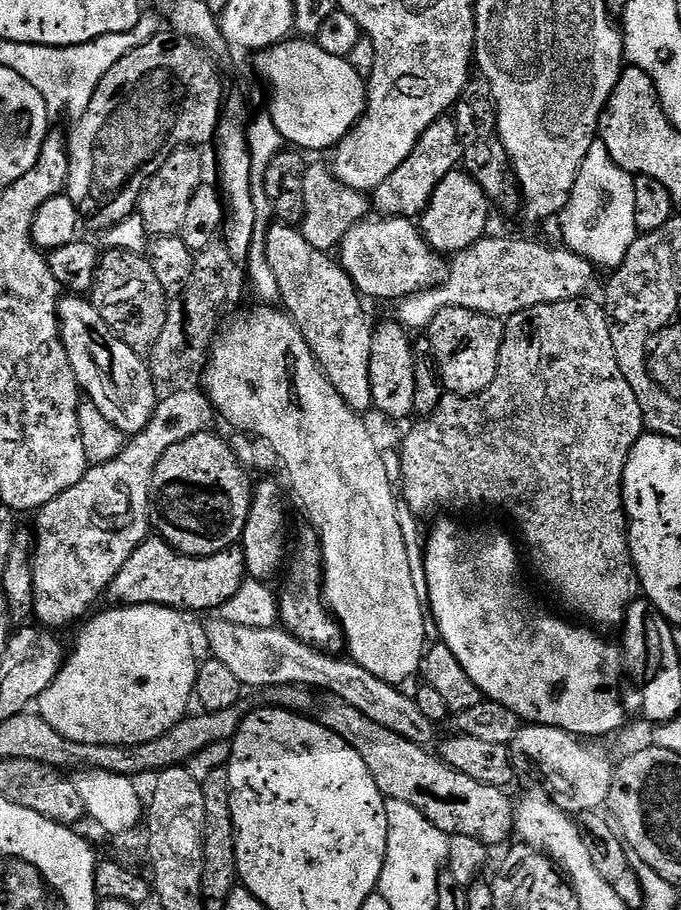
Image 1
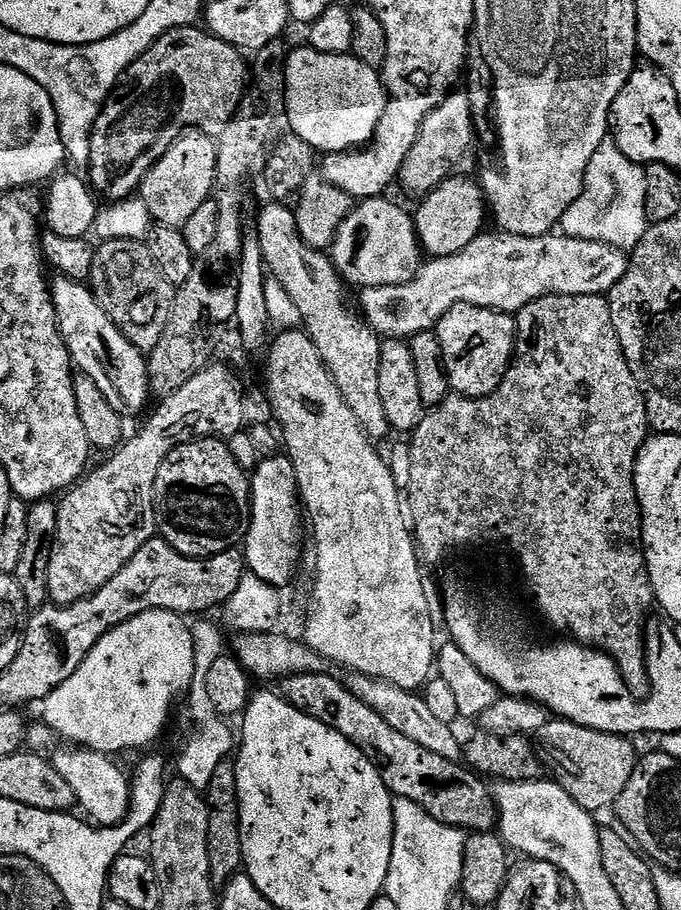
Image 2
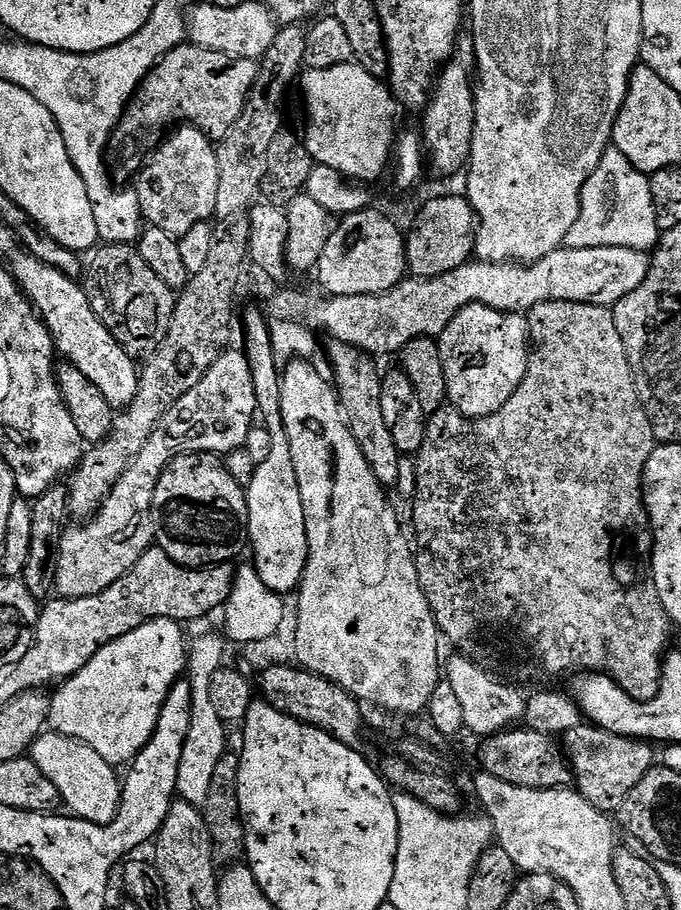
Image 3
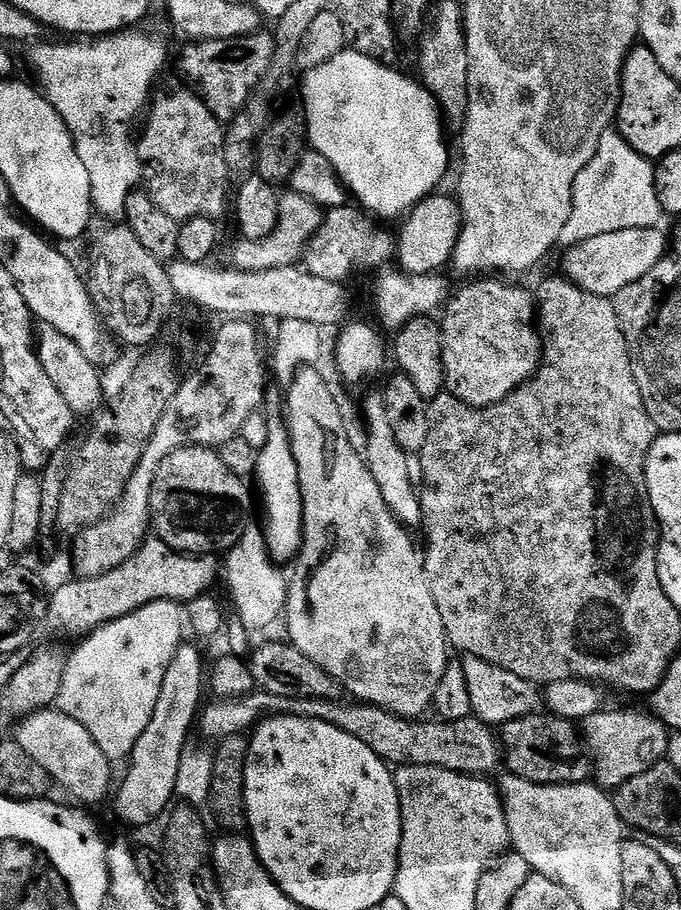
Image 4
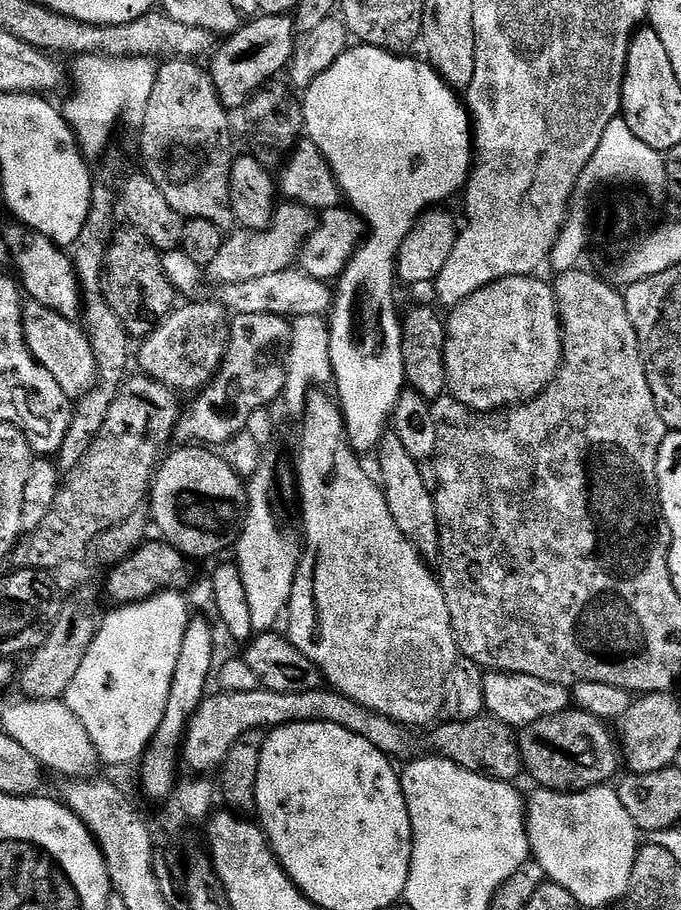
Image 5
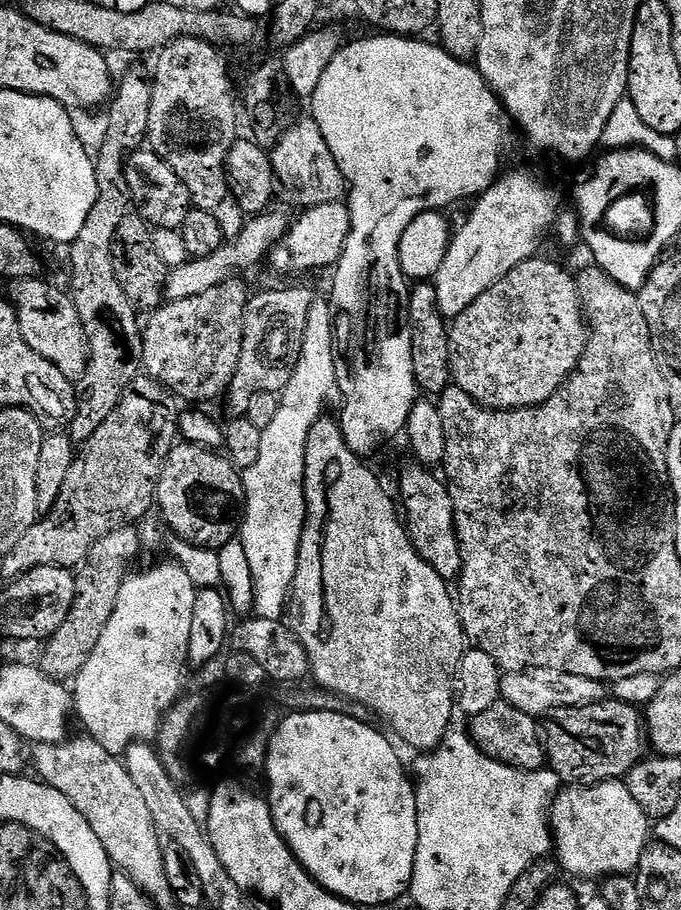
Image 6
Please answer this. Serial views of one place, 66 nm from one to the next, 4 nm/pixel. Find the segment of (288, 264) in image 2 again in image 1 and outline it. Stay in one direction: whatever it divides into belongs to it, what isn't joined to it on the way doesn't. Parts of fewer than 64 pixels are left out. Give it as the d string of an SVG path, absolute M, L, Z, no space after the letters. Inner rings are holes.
M283 222L271 223L266 236L266 256L278 281L278 286L280 286L280 302L283 309L299 326L299 332L306 339L306 344L310 346L324 375L338 391L343 401L356 412L367 413L372 408L373 402L373 391L370 390L369 362L375 329L364 312L363 299L354 286L353 280L331 255L314 248L306 240L301 229L295 225Z

